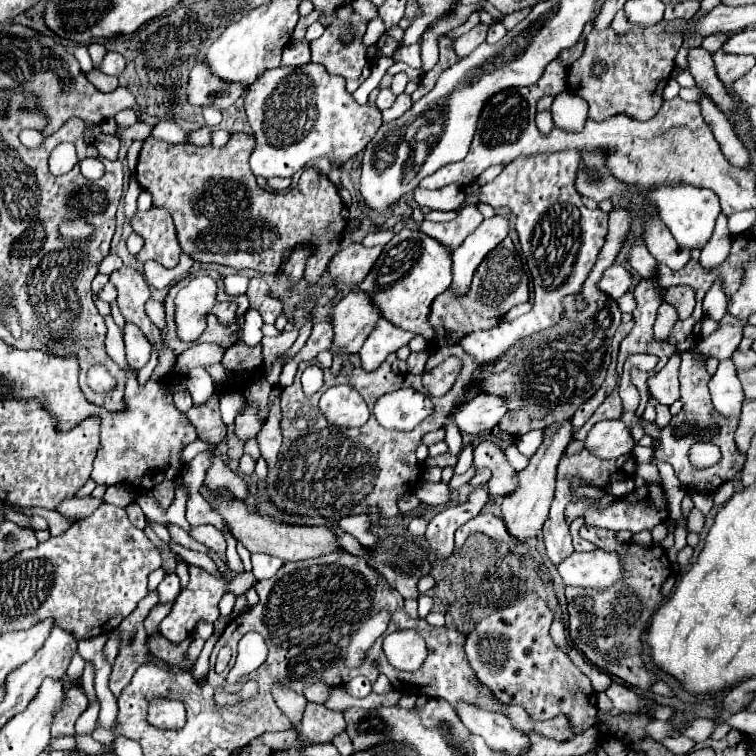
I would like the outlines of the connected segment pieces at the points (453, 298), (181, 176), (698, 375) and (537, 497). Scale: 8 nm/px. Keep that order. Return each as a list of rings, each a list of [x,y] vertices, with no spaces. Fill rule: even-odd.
[[[506,237],[498,245],[498,249],[492,249],[484,257],[484,261],[480,263],[480,267],[474,273],[470,291],[466,295],[456,295],[452,289],[446,289],[432,301],[430,313],[428,313],[428,323],[434,329],[434,337],[432,337],[432,343],[424,351],[410,353],[410,357],[406,359],[408,373],[422,375],[428,357],[436,349],[440,349],[444,345],[456,345],[462,341],[462,337],[466,337],[472,331],[494,329],[512,307],[526,303],[526,301],[528,301],[528,277],[522,271],[522,261],[514,251],[512,239]]]
[[[244,131],[232,133],[224,147],[212,147],[212,145],[198,147],[190,143],[172,145],[150,137],[140,151],[136,179],[144,191],[150,191],[156,207],[164,207],[170,211],[176,225],[178,243],[182,251],[190,255],[194,261],[218,263],[232,269],[256,269],[260,273],[270,273],[278,269],[286,251],[298,245],[310,245],[312,255],[306,262],[304,279],[308,287],[314,287],[320,281],[322,273],[326,271],[330,257],[342,245],[342,235],[348,225],[350,211],[342,203],[336,187],[328,181],[328,177],[320,175],[316,169],[306,169],[300,177],[300,183],[284,193],[272,193],[258,187],[256,177],[248,165],[252,149],[254,149],[254,137]]]
[[[688,351],[682,353],[680,389],[686,389],[686,403],[684,403],[682,411],[678,415],[674,415],[664,429],[656,431],[658,450],[656,450],[655,459],[670,463],[674,467],[676,477],[680,479],[680,483],[684,487],[696,487],[696,489],[704,489],[708,493],[716,493],[724,481],[734,479],[734,475],[742,469],[744,455],[738,451],[738,447],[734,443],[734,431],[738,427],[738,421],[724,417],[724,415],[718,415],[714,411],[714,407],[710,403],[710,393],[708,393],[708,381],[710,381],[710,375],[708,375],[706,367],[698,365]],[[698,441],[714,441],[714,445],[718,445],[722,451],[722,459],[716,465],[706,467],[702,471],[694,469],[688,461],[688,449]],[[730,469],[732,469],[732,473],[730,473]]]
[[[566,419],[562,423],[554,423],[548,425],[544,429],[544,441],[538,447],[538,451],[530,457],[530,463],[526,469],[516,473],[518,479],[518,487],[504,495],[502,499],[502,517],[504,523],[510,531],[510,535],[514,535],[520,541],[528,541],[532,537],[536,537],[548,517],[548,509],[554,497],[554,477],[556,477],[556,465],[566,449],[566,445],[572,441],[572,419]]]

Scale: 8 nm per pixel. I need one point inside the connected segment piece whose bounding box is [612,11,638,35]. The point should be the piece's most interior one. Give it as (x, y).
(621, 25)

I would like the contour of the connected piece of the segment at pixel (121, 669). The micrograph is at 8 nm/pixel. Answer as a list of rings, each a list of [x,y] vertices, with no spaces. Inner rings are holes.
[[[154,591],[154,593],[148,593],[140,603],[138,603],[138,607],[108,635],[108,637],[120,637],[120,647],[118,647],[118,657],[116,657],[116,661],[114,661],[114,665],[112,665],[112,673],[110,673],[110,691],[114,693],[114,697],[118,697],[122,691],[124,691],[124,687],[132,681],[132,675],[134,675],[134,671],[140,667],[140,665],[146,665],[146,663],[152,663],[152,665],[156,665],[156,667],[160,667],[160,669],[166,669],[166,671],[170,671],[170,673],[190,673],[192,669],[182,669],[182,667],[172,667],[172,665],[168,665],[168,663],[164,663],[162,659],[158,659],[158,657],[154,657],[150,651],[148,651],[148,647],[146,647],[146,641],[148,641],[148,635],[146,635],[146,629],[144,629],[144,619],[146,619],[146,615],[150,613],[150,609],[154,607],[158,603],[158,593]]]

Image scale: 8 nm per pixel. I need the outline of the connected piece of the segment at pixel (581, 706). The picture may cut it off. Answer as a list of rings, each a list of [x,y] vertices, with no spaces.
[[[524,593],[518,603],[492,613],[468,633],[466,655],[476,677],[502,703],[522,705],[534,721],[546,721],[564,713],[578,735],[594,725],[596,693],[590,679],[554,645],[550,637],[552,621],[554,613],[546,603],[534,593]]]

